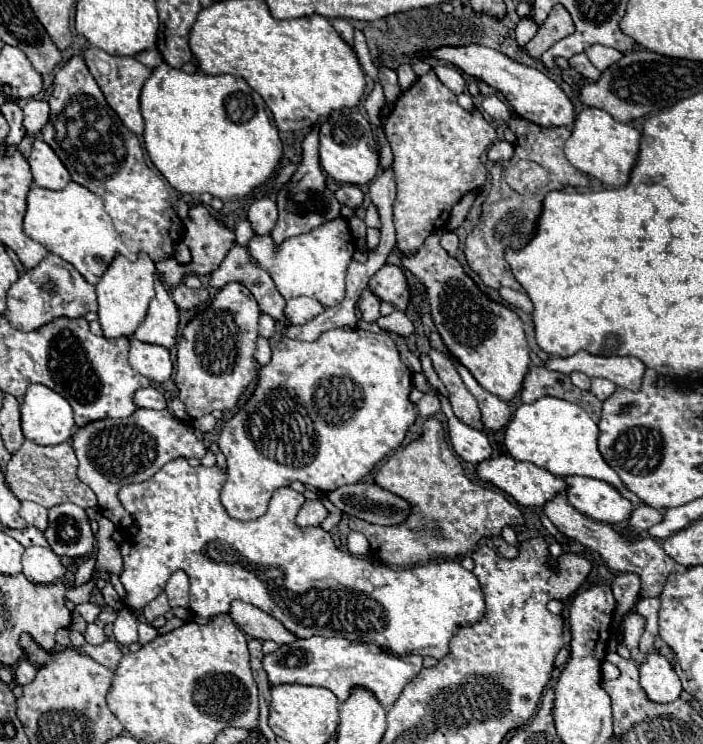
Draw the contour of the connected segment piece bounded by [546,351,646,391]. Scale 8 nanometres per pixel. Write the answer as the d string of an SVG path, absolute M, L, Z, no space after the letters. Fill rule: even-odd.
M576 353L568 359L562 357L550 357L546 361L546 367L550 371L566 373L582 371L588 377L602 377L618 387L638 391L642 385L642 377L646 371L646 365L636 357L592 357L590 353Z

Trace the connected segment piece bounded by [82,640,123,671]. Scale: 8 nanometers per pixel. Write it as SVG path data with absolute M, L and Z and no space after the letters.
M106 640L106 643L102 643L102 645L88 645L88 643L84 643L82 651L86 655L90 655L94 661L98 661L100 665L104 665L104 667L108 667L112 671L118 667L118 663L120 663L120 659L123 657L118 643L108 640Z

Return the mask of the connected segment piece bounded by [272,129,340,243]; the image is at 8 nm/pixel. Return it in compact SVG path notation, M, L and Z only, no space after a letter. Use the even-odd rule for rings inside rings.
M310 131L302 143L302 163L298 165L296 173L280 187L278 191L278 223L272 229L272 239L282 243L288 237L304 235L328 221L340 217L340 203L334 197L334 191L326 187L326 177L322 175L318 163L318 131Z

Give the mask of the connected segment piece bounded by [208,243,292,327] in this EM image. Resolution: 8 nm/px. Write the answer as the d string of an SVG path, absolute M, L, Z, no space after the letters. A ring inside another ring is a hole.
M234 243L234 245L230 247L230 251L228 251L226 257L222 259L222 263L210 273L210 279L208 279L210 287L216 287L216 289L222 289L224 285L228 285L228 283L232 283L232 281L242 283L244 287L248 287L248 291L252 293L252 297L256 299L256 303L258 303L258 307L260 307L260 311L262 311L264 315L270 315L270 317L272 317L276 323L280 323L282 327L290 327L290 325L292 325L292 321L284 315L286 301L284 301L284 297L278 293L278 289L274 287L272 277L268 275L268 271L266 271L264 267L260 267L260 265L252 259L252 255L248 253L248 249L246 249L244 245L238 245L238 243Z

